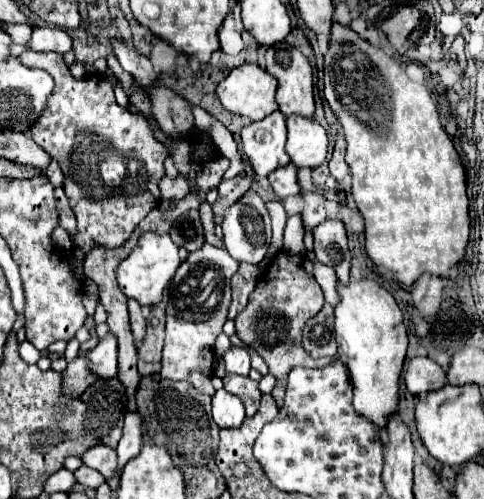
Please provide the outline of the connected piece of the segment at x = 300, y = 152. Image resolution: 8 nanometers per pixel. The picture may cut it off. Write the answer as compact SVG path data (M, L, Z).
M298 114L288 116L286 126L288 126L286 152L292 158L292 162L298 168L320 166L326 160L326 150L328 150L326 130L314 118Z

